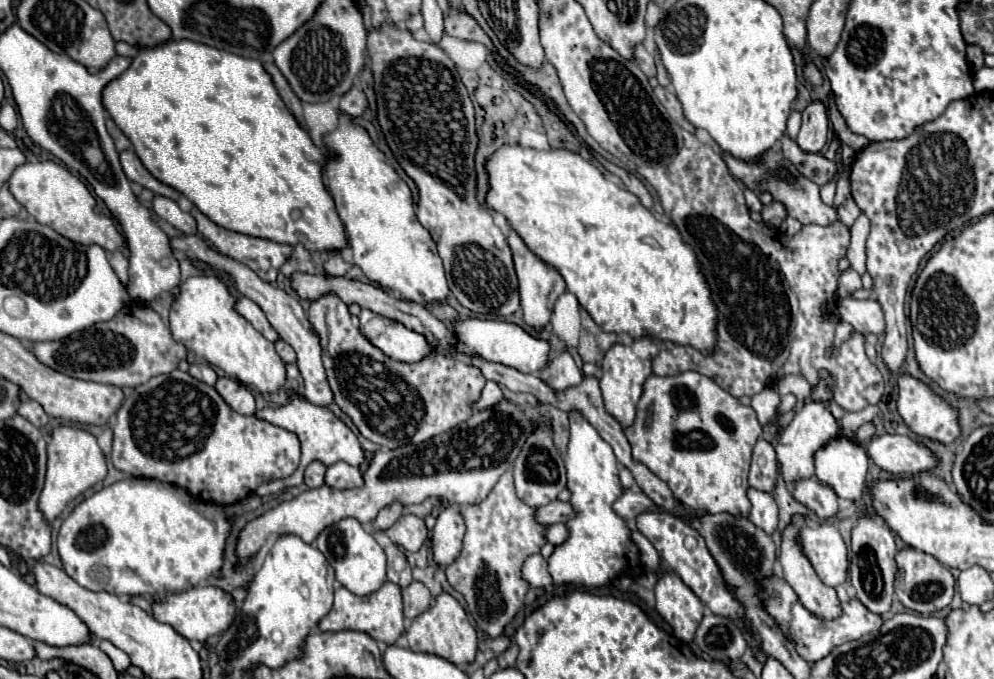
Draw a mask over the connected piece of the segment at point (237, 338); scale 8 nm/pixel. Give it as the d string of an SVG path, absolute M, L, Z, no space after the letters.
M189 277L179 289L179 297L169 311L169 327L175 341L183 343L189 351L223 369L229 377L239 379L253 391L273 393L285 383L285 363L277 355L275 345L235 311L235 297L221 277Z

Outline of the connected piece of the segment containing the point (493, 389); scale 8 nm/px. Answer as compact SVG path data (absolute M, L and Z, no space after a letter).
M487 381L487 385L485 385L485 389L481 393L481 399L473 405L473 409L481 411L485 407L493 407L493 405L497 405L497 401L501 401L501 397L503 397L501 387L495 381Z

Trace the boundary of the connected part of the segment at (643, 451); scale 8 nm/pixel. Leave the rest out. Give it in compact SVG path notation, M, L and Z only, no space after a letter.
M685 371L671 377L649 375L643 385L635 421L623 431L631 445L633 459L665 481L679 503L691 509L705 509L709 513L731 513L735 517L749 515L751 503L747 499L747 475L755 441L761 435L761 425L751 407L741 405L733 395L717 387L713 379L697 371Z

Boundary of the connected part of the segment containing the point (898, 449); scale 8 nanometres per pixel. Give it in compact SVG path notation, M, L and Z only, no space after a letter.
M877 435L867 445L869 457L887 473L919 473L937 465L935 455L907 435Z

